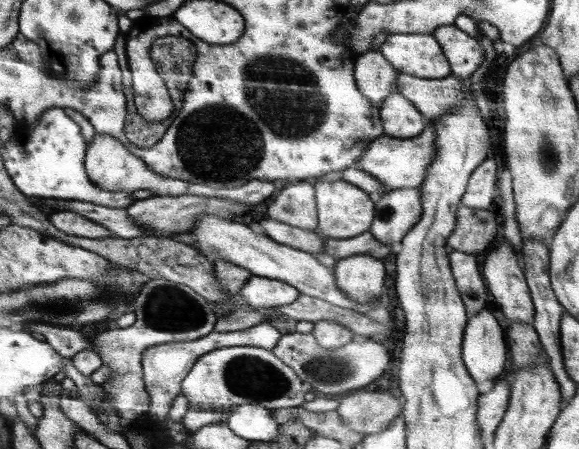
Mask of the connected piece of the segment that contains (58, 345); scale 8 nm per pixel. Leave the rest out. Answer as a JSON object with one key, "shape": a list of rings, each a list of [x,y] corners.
{"shape":[[[30,323],[19,327],[30,332],[36,331],[44,335],[45,341],[48,342],[56,353],[62,357],[71,358],[82,351],[93,351],[92,342],[79,330],[66,326],[53,326],[48,324]]]}

